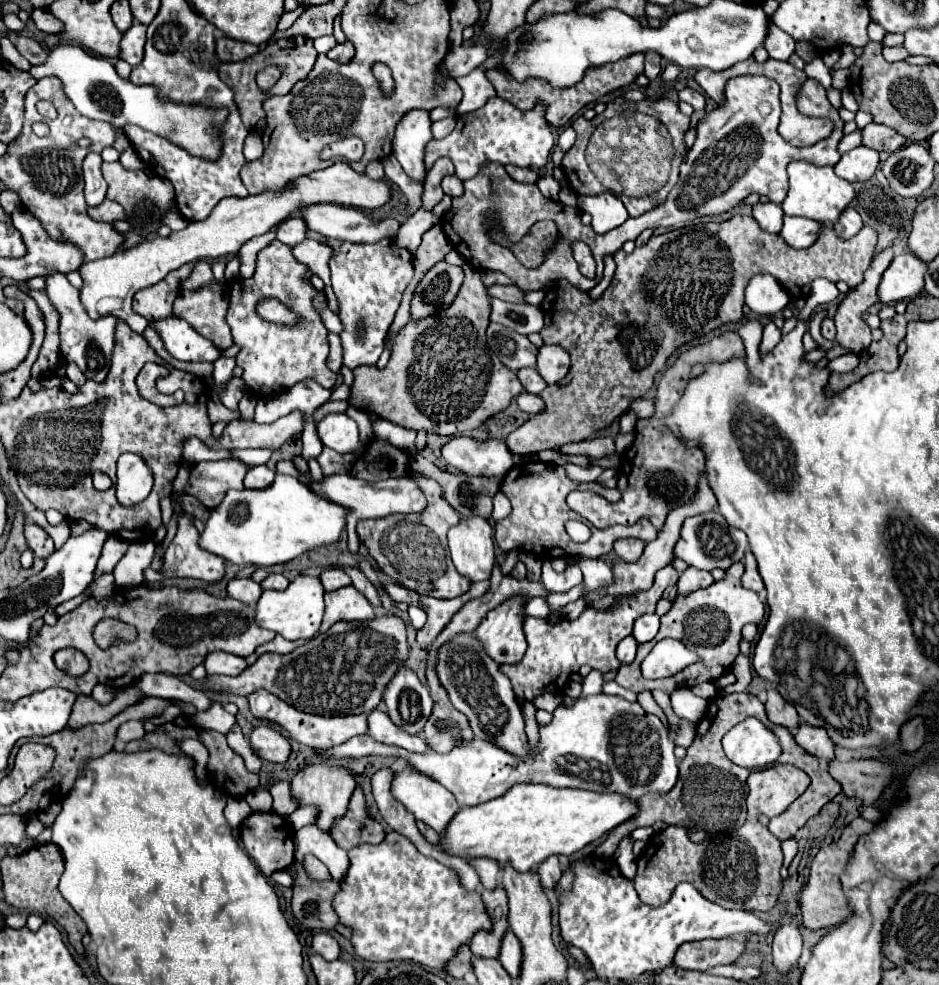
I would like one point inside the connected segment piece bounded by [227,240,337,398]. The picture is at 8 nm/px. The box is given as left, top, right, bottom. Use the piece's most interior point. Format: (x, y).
(274, 357)

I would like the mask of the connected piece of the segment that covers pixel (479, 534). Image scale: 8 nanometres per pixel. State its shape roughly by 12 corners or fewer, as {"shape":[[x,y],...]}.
{"shape":[[461,518],[447,532],[459,574],[489,580],[495,564],[487,518]]}

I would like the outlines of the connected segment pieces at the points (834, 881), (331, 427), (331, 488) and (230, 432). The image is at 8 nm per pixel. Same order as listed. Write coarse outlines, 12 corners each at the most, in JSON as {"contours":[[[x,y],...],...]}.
{"contours":[[[855,818],[813,858],[799,894],[803,924],[817,930],[851,916],[839,876],[873,822]],[[347,414],[317,424],[323,446],[339,454],[365,450]],[[349,474],[299,480],[349,510],[348,549],[357,554],[363,518],[421,512],[423,492],[407,476],[375,484]],[[303,414],[267,426],[231,422],[219,446],[281,448],[303,432]]]}

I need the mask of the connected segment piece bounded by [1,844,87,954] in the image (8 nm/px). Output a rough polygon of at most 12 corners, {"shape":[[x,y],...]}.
{"shape":[[55,844],[1,860],[5,900],[57,922],[77,954],[83,918],[57,890]]}

